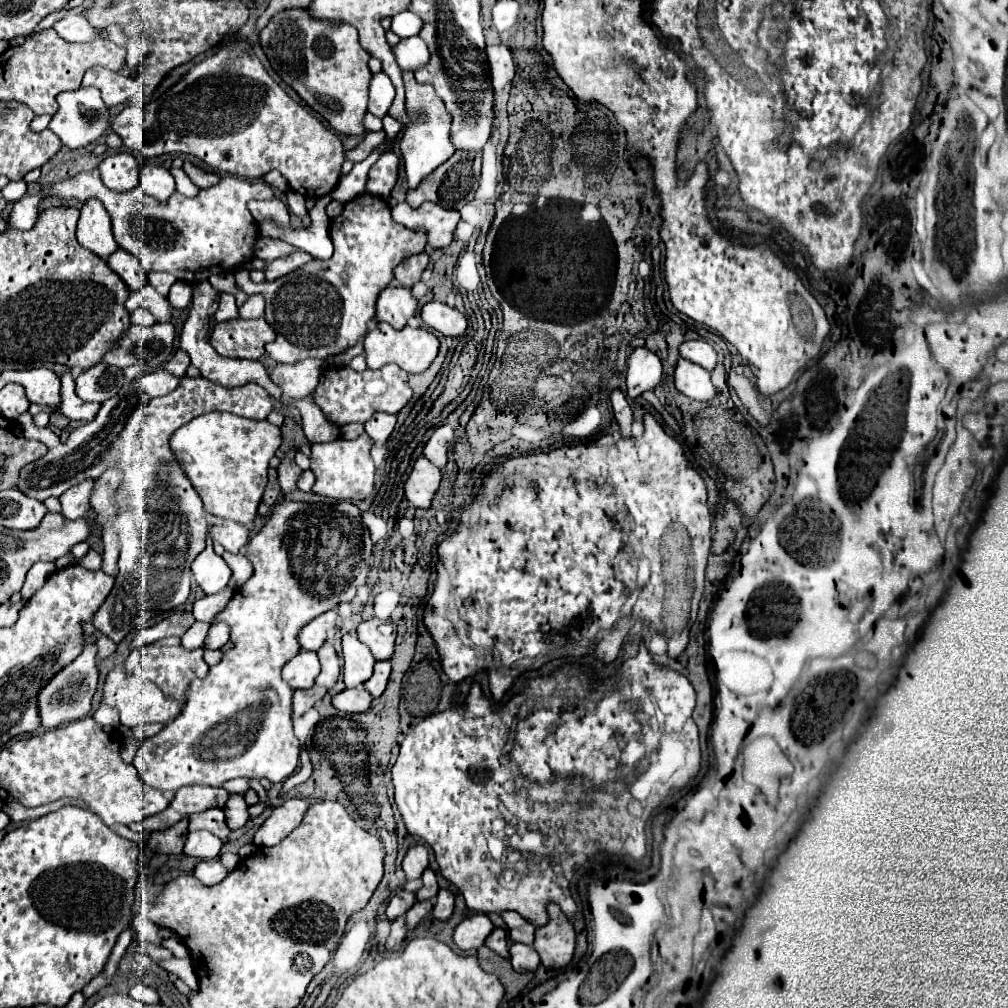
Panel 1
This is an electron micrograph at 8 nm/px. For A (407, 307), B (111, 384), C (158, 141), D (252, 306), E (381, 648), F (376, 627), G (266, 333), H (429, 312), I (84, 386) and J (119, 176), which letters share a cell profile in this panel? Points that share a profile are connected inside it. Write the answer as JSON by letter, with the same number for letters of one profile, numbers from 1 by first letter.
{"A":1,"B":2,"C":3,"D":4,"E":5,"F":5,"G":6,"H":7,"I":2,"J":8}

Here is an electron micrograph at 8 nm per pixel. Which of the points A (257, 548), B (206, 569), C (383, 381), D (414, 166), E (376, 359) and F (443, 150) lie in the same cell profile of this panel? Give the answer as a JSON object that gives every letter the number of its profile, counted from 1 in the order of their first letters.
{"A":1,"B":2,"C":3,"D":4,"E":5,"F":4}

